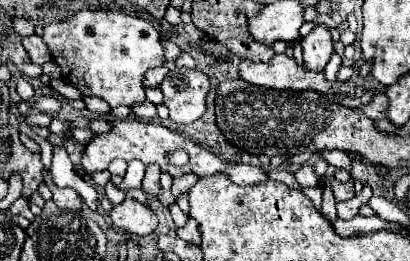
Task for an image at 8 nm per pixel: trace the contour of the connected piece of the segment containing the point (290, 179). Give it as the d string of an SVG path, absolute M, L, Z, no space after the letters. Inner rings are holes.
M269 170L269 172L267 172L267 176L269 176L271 180L285 182L287 186L295 186L295 188L299 188L299 184L295 182L295 176L293 176L293 172L291 172L291 170Z

